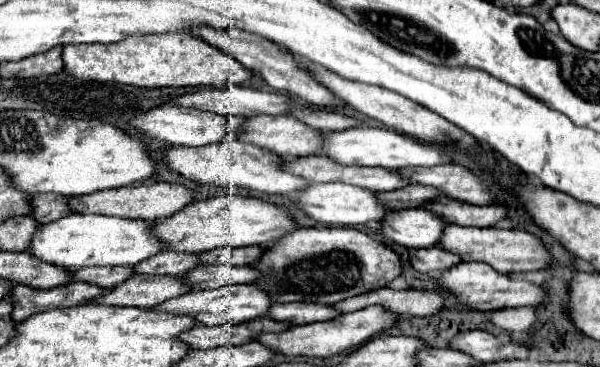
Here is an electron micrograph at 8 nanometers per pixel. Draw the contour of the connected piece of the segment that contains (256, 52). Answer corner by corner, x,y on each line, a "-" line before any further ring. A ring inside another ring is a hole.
206,26
194,28
192,32
198,34
200,38
204,38
206,42
210,42
212,46
218,46
224,52
228,52
230,56
234,56
240,64
244,64
254,74
260,74
272,88
276,88
280,92
294,94
294,96
306,100
312,106
328,106
328,108
340,108
342,106
342,102
326,86
318,84
314,80
314,76
304,66
300,66
300,62
296,62
294,56
288,50
280,48
278,44
274,44
274,42
262,38
262,36
254,36
254,34
248,34
248,32
242,32
242,30
212,30
212,28
206,28

